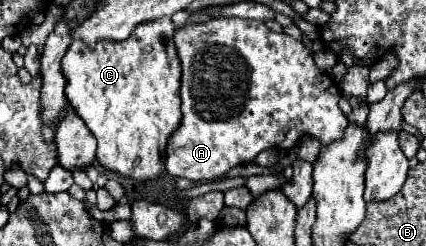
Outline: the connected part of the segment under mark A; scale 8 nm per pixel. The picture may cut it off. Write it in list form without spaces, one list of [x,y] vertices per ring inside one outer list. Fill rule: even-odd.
[[[219,17],[203,25],[177,29],[175,45],[183,67],[179,89],[183,117],[165,149],[165,169],[169,175],[189,181],[211,181],[237,165],[253,163],[261,151],[274,147],[293,149],[301,137],[315,137],[321,147],[343,137],[349,121],[339,109],[341,91],[337,91],[337,83],[327,73],[319,71],[313,53],[299,39],[273,33],[263,21]]]

